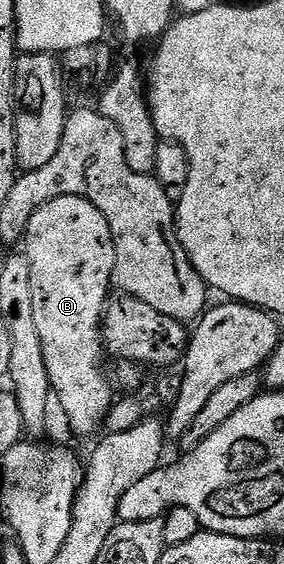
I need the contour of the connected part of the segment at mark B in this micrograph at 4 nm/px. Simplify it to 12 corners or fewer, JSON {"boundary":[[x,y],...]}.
{"boundary":[[53,198],[28,220],[32,317],[72,433],[112,409],[110,219]]}

